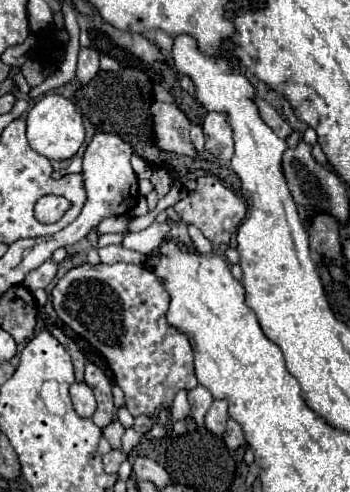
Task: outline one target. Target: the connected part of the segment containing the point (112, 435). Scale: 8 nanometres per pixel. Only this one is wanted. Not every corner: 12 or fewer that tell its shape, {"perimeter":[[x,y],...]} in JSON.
{"perimeter":[[117,420],[103,428],[111,448],[121,448],[125,428]]}

